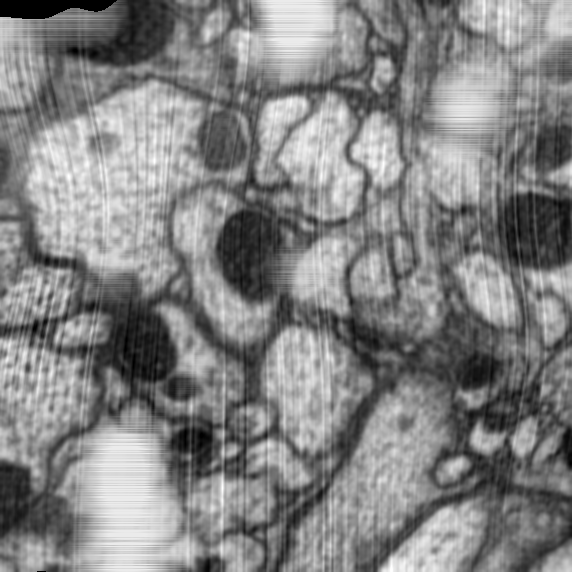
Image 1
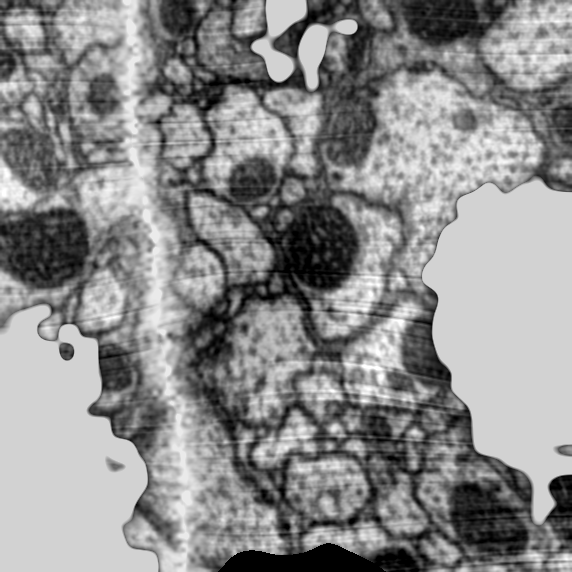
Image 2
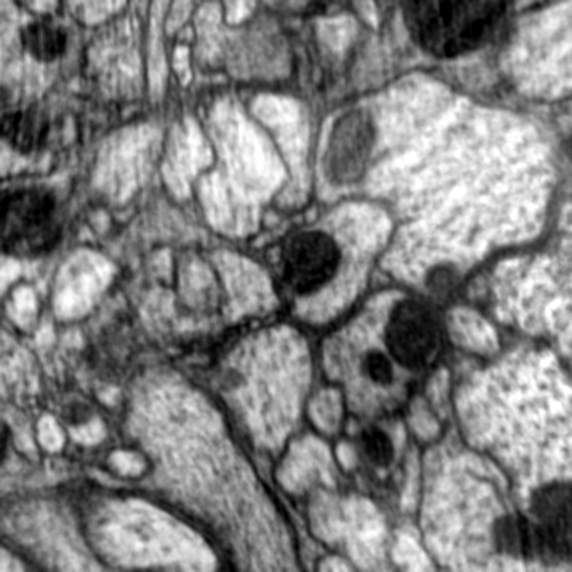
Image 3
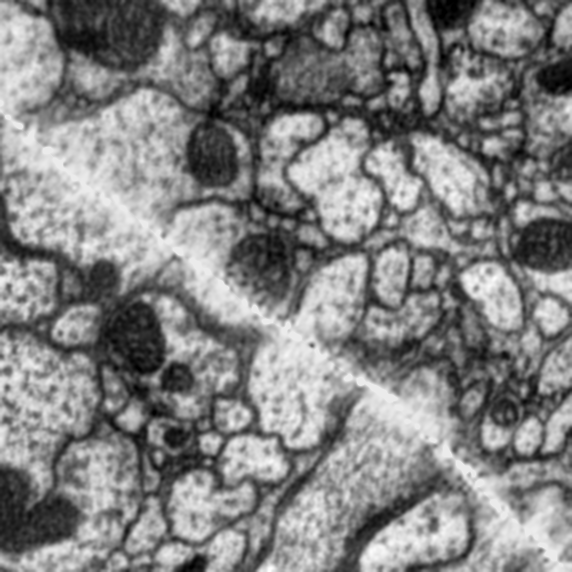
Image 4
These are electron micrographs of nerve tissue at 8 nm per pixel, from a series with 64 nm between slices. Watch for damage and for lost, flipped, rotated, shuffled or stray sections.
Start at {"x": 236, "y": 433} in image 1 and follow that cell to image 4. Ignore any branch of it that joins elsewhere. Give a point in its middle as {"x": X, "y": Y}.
{"x": 230, "y": 416}

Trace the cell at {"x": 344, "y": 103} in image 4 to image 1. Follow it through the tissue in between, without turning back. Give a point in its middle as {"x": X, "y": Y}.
{"x": 353, "y": 85}

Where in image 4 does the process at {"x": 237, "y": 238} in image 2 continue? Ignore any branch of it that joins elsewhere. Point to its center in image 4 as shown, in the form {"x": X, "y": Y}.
{"x": 334, "y": 299}

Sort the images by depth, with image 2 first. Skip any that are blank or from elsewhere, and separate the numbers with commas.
2, 1, 3, 4

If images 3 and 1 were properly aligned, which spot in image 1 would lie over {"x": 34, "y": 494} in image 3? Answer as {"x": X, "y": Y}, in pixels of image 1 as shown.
{"x": 534, "y": 493}

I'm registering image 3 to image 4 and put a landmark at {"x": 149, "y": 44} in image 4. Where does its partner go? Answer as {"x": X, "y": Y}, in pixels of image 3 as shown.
{"x": 419, "y": 27}

